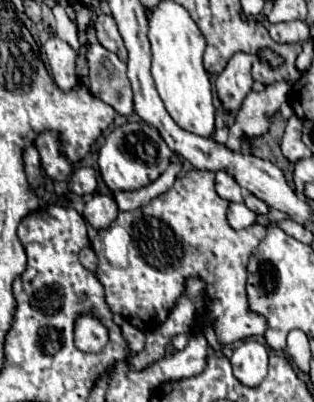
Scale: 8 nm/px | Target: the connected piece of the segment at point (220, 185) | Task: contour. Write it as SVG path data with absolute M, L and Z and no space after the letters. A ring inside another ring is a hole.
M219 170L215 176L215 190L223 200L229 202L243 202L243 190L233 182L231 174L225 174L225 170Z

